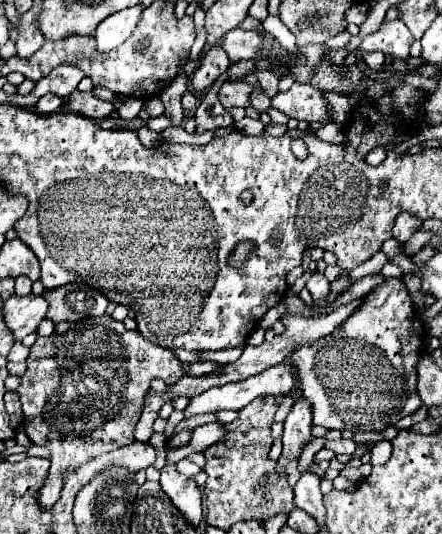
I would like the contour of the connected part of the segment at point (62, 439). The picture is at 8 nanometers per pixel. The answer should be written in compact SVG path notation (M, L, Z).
M109 315L87 317L75 323L57 323L53 335L37 337L35 345L29 351L27 371L21 377L17 393L21 397L21 407L25 417L23 429L27 437L31 439L31 443L43 445L51 451L49 477L43 485L43 491L39 491L41 505L43 507L55 505L67 469L75 469L75 465L83 465L83 461L89 461L99 453L119 449L133 441L135 423L141 417L145 397L155 377L161 377L167 385L173 385L185 373L187 369L173 355L173 351L149 343L137 331L127 331L123 323L113 321Z

